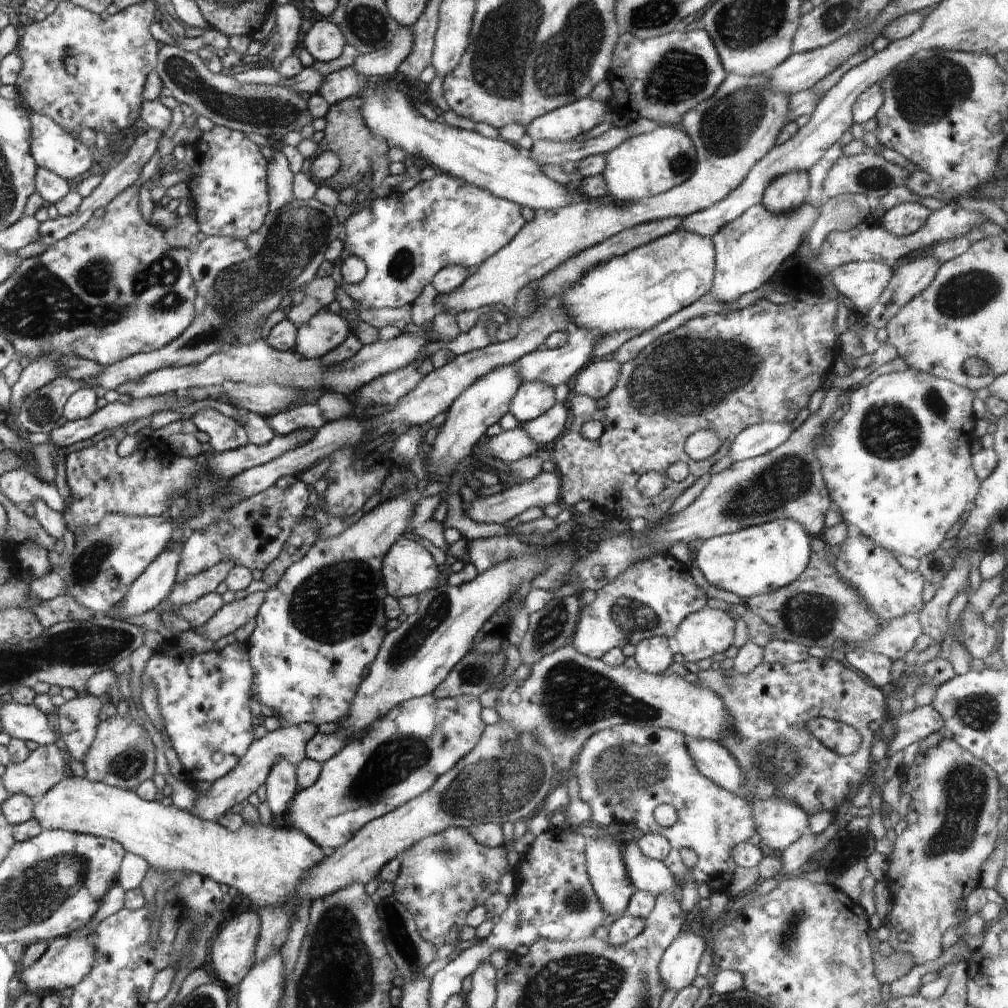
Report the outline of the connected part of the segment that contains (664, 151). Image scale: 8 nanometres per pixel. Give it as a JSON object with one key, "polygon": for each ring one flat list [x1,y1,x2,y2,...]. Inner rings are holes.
{"polygon":[[658,125,648,134,632,136,605,156,606,168,602,176,606,180,608,197,623,204,651,198,678,187,692,176,697,164,693,139,676,125]]}

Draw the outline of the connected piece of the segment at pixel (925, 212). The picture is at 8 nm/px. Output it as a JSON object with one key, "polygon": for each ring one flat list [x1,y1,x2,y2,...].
{"polygon":[[901,203,886,211,879,220,882,226,897,237,908,236,920,230,931,210,917,203]]}

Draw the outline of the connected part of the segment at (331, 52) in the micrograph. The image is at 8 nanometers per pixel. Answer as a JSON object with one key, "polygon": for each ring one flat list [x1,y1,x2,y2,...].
{"polygon":[[325,18,312,23,304,36,305,49,315,61,332,62,342,54,345,44,345,38,339,26,328,22]]}

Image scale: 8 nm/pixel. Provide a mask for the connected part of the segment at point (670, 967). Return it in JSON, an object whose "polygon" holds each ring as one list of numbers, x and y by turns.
{"polygon":[[686,928,668,946,659,963,658,973,667,989,679,992,692,985,697,975,697,967,705,950,695,929]]}

